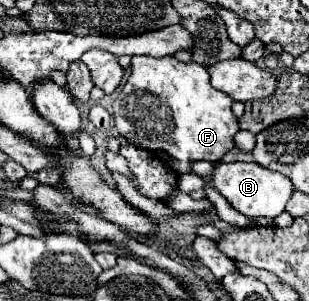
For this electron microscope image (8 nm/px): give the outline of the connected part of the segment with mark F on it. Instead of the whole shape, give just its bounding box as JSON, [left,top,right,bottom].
[112,57,240,175]

